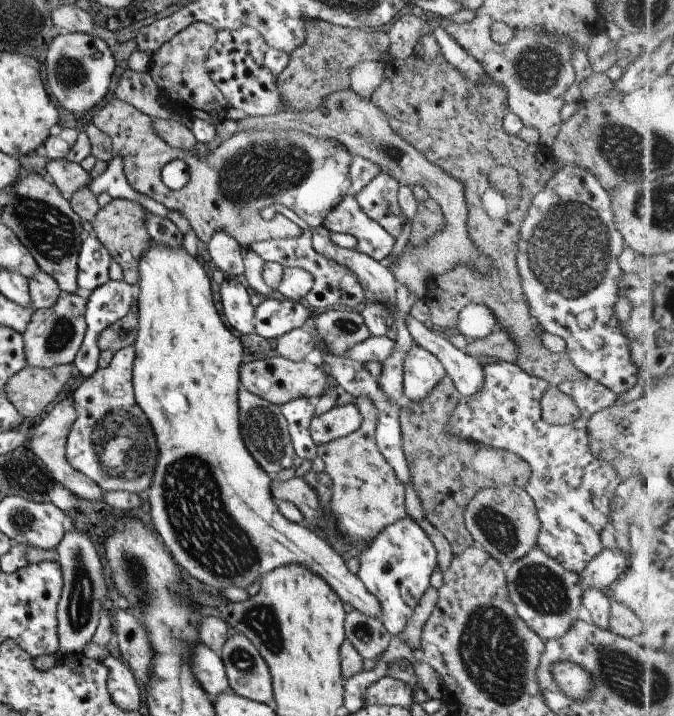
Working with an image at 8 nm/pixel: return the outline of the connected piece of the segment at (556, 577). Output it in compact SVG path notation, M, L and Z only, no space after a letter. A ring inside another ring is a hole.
M535 546L526 556L514 561L508 572L507 589L518 616L544 641L562 638L573 622L578 621L585 588L576 573L566 570Z

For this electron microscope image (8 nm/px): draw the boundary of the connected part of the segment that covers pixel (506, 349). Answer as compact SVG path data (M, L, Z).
M497 327L483 339L474 339L464 349L464 352L481 361L516 362L519 357L517 342L506 330Z

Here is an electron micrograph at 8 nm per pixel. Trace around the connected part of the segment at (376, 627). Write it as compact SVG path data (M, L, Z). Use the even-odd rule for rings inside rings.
M354 608L346 613L345 635L363 659L371 658L375 661L387 650L390 640L394 638L380 619L369 617Z

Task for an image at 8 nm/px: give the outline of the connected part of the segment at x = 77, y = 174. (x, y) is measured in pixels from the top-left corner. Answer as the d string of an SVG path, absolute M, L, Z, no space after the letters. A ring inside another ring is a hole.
M66 159L49 161L46 170L65 197L69 197L77 190L88 186L92 179L91 174L86 172L80 163L76 164Z

